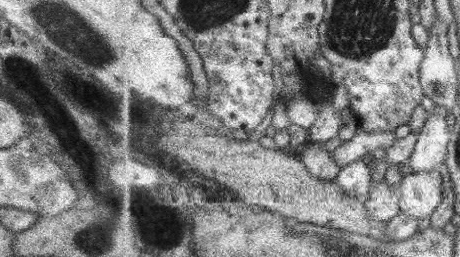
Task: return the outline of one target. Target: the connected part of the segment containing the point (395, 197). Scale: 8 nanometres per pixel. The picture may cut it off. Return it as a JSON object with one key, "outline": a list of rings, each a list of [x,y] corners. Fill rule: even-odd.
{"outline":[[[382,179],[380,183],[373,183],[370,190],[368,207],[368,218],[376,222],[389,222],[400,213],[400,193],[395,191],[391,185]]]}

